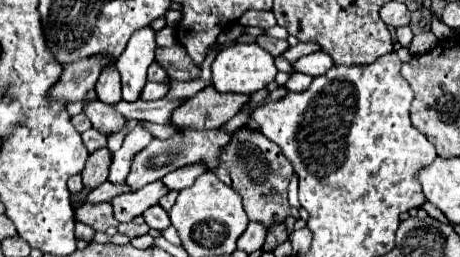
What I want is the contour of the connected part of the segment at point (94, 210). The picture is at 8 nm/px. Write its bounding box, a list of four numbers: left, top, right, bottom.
[76,203,120,231]

